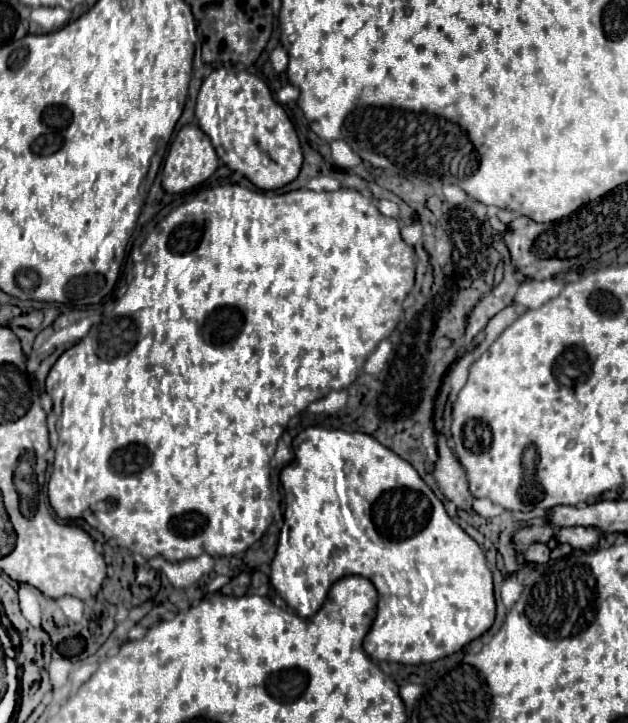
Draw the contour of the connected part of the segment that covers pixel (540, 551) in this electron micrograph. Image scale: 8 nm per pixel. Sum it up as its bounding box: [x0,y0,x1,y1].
[525,544,549,564]

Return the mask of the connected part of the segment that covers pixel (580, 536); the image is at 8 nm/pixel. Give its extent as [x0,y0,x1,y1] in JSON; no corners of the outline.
[555,526,599,550]

